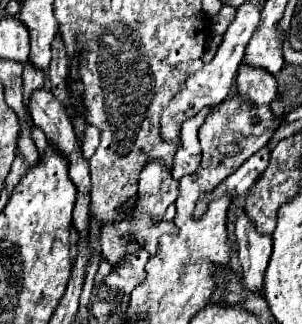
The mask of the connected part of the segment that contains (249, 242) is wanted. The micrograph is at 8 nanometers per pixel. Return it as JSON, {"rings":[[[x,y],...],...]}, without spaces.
{"rings":[[[242,214],[236,222],[236,240],[238,240],[238,256],[244,268],[244,282],[248,290],[262,290],[264,272],[268,266],[268,258],[272,254],[272,238],[268,234],[260,234],[254,222]]]}

